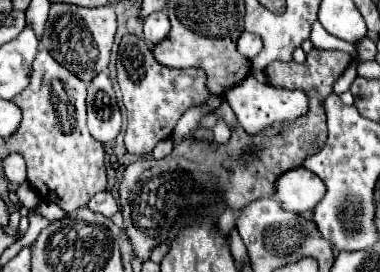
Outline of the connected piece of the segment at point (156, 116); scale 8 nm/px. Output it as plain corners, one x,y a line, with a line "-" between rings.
125,34
121,38
117,58
117,82
127,110
125,146
131,154
137,156
149,154
159,141
169,138
181,114
189,106
199,106
205,98
209,98
209,90
205,86
205,72
201,72
199,68
173,70
161,66
153,58
149,46
135,34

